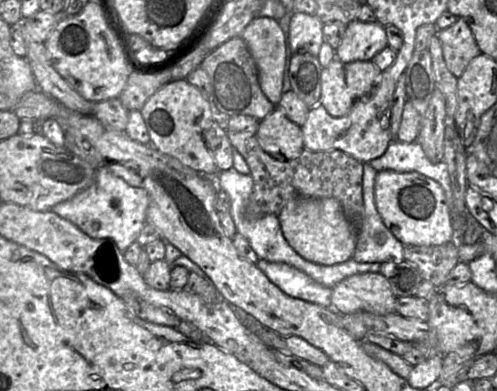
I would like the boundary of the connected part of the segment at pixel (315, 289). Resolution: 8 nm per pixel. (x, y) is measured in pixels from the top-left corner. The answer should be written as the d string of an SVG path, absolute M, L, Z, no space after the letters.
M259 260L256 265L287 295L325 308L332 307L332 288L315 282L304 272L285 263Z

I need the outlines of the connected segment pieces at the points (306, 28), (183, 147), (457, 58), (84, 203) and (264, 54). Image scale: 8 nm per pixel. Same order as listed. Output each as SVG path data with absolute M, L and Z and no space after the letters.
M292 13L289 25L292 54L310 53L317 56L324 42L323 25L316 14Z
M186 79L171 80L158 89L140 111L150 136L150 145L199 173L218 175L220 171L204 142L204 130L211 125L213 114L198 88Z
M458 17L451 26L437 31L448 70L459 78L468 63L481 54L472 31L464 18Z
M104 167L96 169L92 184L72 198L53 206L51 210L76 225L94 239L111 239L124 253L137 240L146 224L149 205L148 192L141 187L129 185L119 176Z
M257 16L241 33L257 67L261 90L274 105L278 105L285 67L284 32L278 20Z

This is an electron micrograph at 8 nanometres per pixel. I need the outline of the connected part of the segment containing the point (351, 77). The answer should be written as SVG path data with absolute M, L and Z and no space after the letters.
M335 58L322 68L320 103L331 116L345 116L357 100L373 90L380 75L372 60L345 63Z

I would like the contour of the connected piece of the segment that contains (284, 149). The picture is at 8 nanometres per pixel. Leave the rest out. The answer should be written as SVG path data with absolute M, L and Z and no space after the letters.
M275 107L271 113L260 120L255 136L262 149L279 161L295 159L304 150L301 127L292 122L281 107Z

